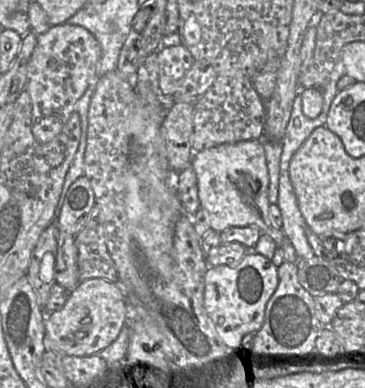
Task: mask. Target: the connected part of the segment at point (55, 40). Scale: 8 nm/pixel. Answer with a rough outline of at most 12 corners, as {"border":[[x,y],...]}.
{"border":[[66,22],[37,35],[25,90],[49,143],[99,76],[99,42]]}

